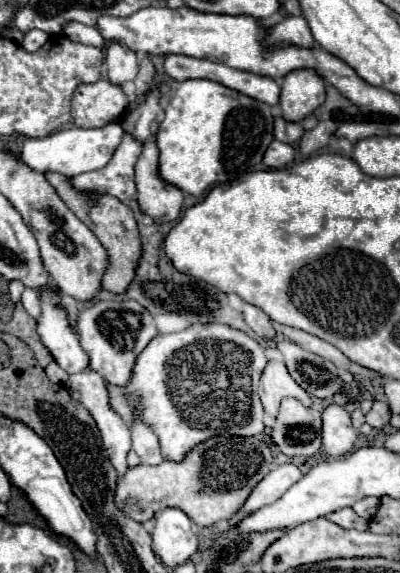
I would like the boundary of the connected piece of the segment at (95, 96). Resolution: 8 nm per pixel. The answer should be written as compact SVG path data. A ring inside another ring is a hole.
M100 77L94 83L78 85L70 107L76 127L104 127L124 117L128 109L128 95L120 85Z

